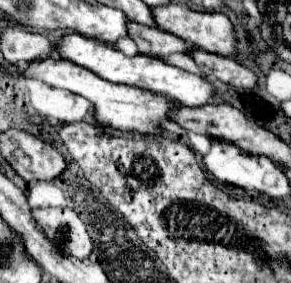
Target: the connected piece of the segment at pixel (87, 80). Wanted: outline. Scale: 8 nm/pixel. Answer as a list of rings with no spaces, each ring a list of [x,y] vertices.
[[[44,59],[44,61],[34,61],[24,69],[24,77],[28,79],[38,79],[48,83],[50,87],[58,87],[58,89],[68,89],[76,95],[86,97],[88,101],[94,103],[96,109],[96,119],[102,125],[120,129],[120,131],[138,131],[138,133],[152,133],[152,135],[160,135],[160,121],[168,119],[166,113],[170,107],[174,107],[174,101],[170,101],[168,97],[156,95],[152,91],[144,91],[138,87],[130,87],[130,85],[118,85],[118,83],[110,83],[104,81],[102,77],[94,75],[92,71],[74,65],[70,61],[64,59]]]

